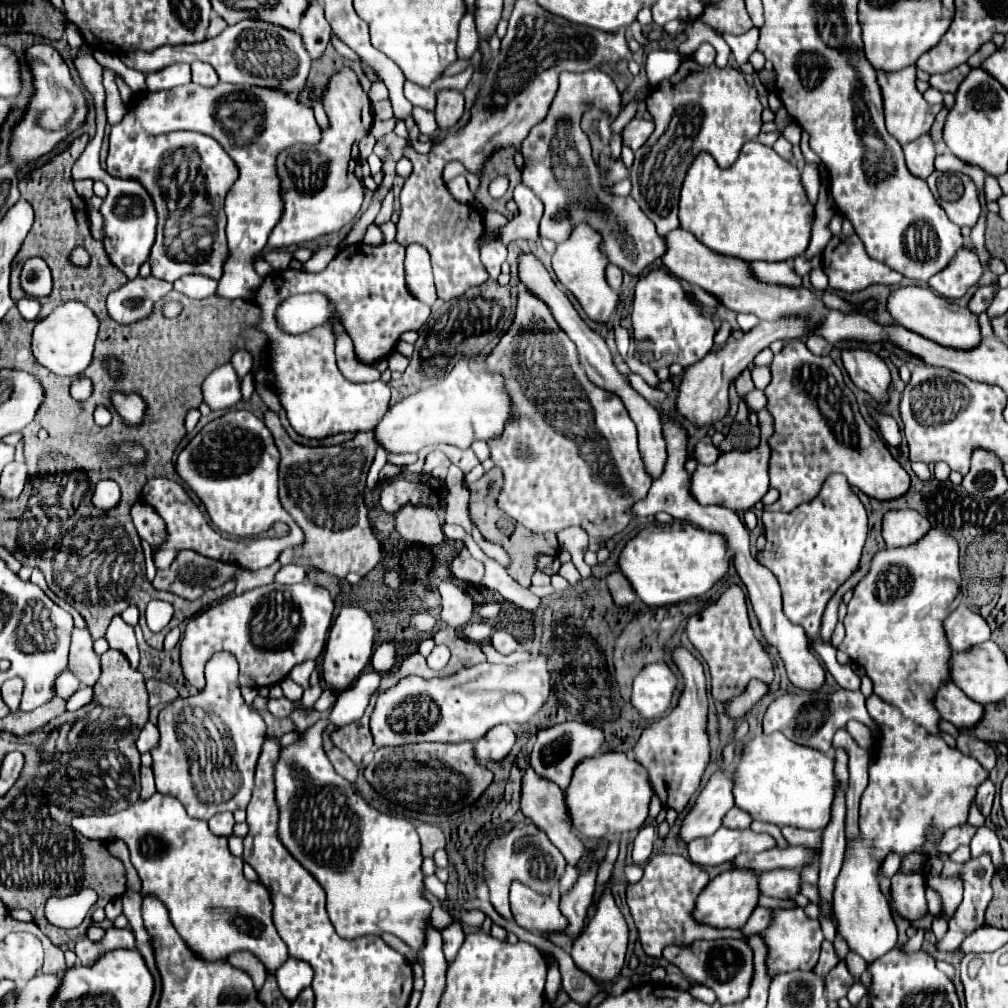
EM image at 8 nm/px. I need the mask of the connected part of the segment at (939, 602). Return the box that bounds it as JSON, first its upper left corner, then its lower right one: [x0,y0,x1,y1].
[838,529,960,735]

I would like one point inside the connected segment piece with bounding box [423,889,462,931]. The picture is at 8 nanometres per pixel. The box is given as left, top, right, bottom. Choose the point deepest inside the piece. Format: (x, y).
(440, 919)

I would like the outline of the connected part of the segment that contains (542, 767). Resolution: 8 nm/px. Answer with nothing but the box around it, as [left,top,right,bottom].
[530,721,604,789]

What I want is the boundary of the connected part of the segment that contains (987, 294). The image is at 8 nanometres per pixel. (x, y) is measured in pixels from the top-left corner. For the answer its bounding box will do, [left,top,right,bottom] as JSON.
[968,287,994,315]

